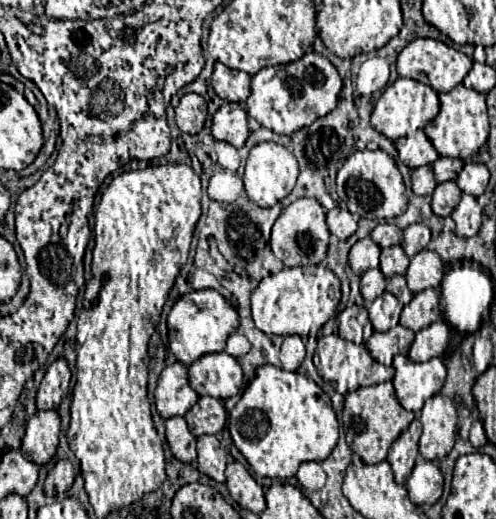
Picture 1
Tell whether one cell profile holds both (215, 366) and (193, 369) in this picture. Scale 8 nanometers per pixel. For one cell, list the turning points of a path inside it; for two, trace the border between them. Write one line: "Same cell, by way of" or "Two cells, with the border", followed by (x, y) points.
Same cell, by way of (204, 367)

